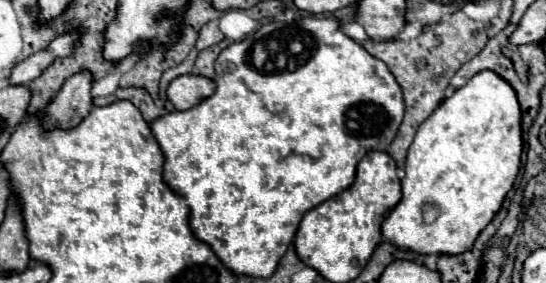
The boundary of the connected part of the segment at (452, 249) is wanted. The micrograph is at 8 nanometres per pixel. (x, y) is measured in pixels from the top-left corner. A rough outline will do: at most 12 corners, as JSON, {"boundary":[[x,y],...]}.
{"boundary":[[479,72],[415,134],[385,240],[473,246],[523,152],[517,96]]}

